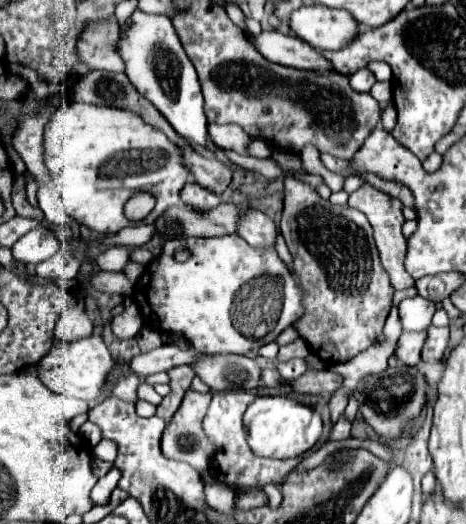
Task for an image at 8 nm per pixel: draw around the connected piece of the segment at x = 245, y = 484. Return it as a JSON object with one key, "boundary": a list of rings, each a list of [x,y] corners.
{"boundary":[[[214,392],[208,414],[204,418],[204,430],[208,438],[216,444],[216,456],[212,462],[212,468],[216,470],[216,478],[238,490],[250,490],[250,488],[262,490],[266,484],[282,484],[288,472],[292,472],[292,468],[302,460],[302,458],[290,458],[290,460],[260,458],[248,448],[242,416],[254,398],[256,394],[252,392]]]}

